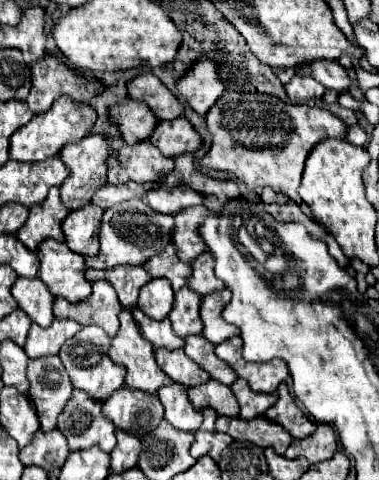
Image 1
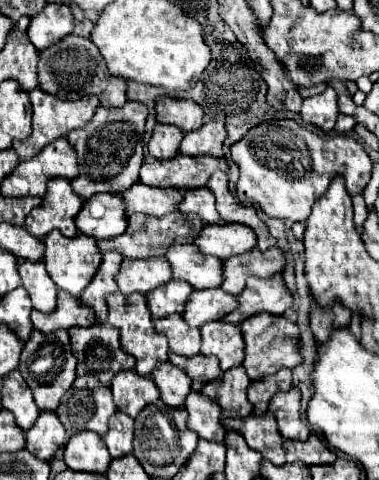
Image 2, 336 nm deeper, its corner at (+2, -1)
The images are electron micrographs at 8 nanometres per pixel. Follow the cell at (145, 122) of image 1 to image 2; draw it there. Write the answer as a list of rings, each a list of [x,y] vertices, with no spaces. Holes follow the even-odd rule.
[[[156,124],[154,134],[148,142],[148,150],[154,158],[160,158],[160,160],[174,158],[174,156],[178,156],[178,146],[180,146],[182,138],[184,138],[182,130],[174,128],[170,124]]]

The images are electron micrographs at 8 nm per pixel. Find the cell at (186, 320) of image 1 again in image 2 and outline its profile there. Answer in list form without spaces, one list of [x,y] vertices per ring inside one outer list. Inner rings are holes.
[[[218,288],[218,290],[194,290],[188,304],[186,304],[186,312],[182,316],[190,326],[200,328],[206,322],[222,320],[236,306],[238,306],[238,298],[232,294],[226,294],[222,288]]]

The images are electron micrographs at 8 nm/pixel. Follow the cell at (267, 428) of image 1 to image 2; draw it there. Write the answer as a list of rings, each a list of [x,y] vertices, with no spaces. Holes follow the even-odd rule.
[[[266,412],[262,416],[248,414],[246,418],[226,420],[230,426],[234,426],[248,442],[252,450],[258,450],[264,460],[272,464],[284,464],[284,450],[282,450],[282,436],[276,428],[276,418],[272,412]]]

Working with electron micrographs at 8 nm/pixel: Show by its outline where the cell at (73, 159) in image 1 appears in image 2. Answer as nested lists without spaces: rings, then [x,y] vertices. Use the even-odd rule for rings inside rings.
[[[128,100],[124,108],[104,108],[100,106],[94,118],[68,134],[68,140],[78,152],[80,176],[72,180],[72,188],[82,198],[90,198],[98,192],[124,192],[134,182],[138,182],[138,170],[144,158],[144,126],[148,110],[140,102]]]

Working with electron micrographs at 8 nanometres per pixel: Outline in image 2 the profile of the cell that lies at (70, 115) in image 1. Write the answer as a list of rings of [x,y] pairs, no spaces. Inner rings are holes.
[[[34,88],[30,92],[30,100],[32,100],[32,108],[34,108],[34,124],[32,124],[32,134],[26,140],[18,140],[14,142],[14,150],[22,160],[30,160],[34,158],[44,146],[48,146],[50,142],[54,142],[56,138],[68,136],[70,130],[84,126],[86,122],[90,122],[90,118],[94,116],[96,108],[100,106],[100,100],[96,96],[84,96],[80,100],[60,100],[58,96],[46,94],[40,88]]]

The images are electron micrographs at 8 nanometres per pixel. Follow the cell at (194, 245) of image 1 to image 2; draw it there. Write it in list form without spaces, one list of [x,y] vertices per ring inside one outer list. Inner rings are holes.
[[[208,224],[196,238],[196,246],[202,254],[226,260],[252,250],[256,246],[256,234],[252,228],[242,224]]]

